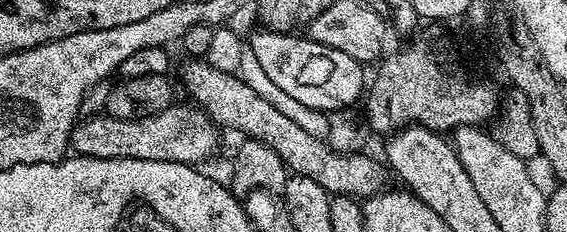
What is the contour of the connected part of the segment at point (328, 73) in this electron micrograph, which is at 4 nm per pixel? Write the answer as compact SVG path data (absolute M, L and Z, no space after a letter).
M259 29L249 39L249 50L257 57L261 69L265 69L277 89L289 93L293 101L301 101L301 105L314 111L342 111L355 105L358 99L360 102L364 94L364 68L356 59L341 53L341 49L329 49L329 45L321 45L302 34L272 33L267 29Z

